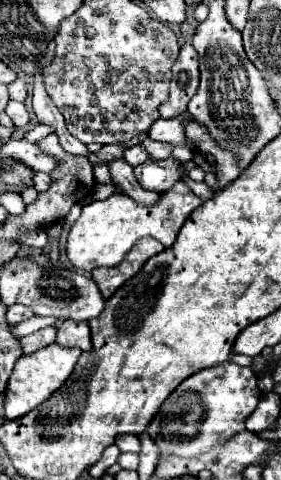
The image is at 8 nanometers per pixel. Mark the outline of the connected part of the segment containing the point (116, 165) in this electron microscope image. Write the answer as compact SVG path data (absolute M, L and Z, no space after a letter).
M124 158L110 160L110 162L108 162L108 170L110 170L112 182L114 182L116 186L120 186L120 190L122 190L124 194L128 194L130 198L134 198L136 202L146 204L146 206L152 204L152 202L156 202L158 194L156 194L156 192L148 192L148 190L144 190L144 188L138 184L132 166L130 166Z

